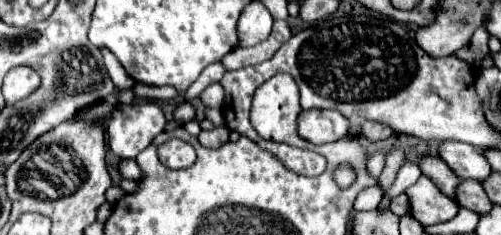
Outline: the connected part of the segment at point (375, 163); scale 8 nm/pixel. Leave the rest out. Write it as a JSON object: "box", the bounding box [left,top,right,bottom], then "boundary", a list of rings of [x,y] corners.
{"box":[368,150,384,178],"boundary":[[[380,150],[368,158],[368,170],[374,178],[378,178],[378,174],[382,172],[382,162],[384,162],[384,152],[380,152]]]}

